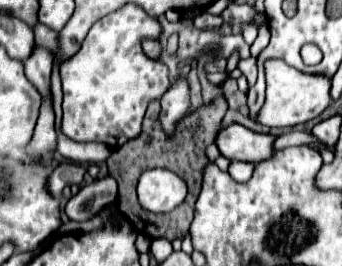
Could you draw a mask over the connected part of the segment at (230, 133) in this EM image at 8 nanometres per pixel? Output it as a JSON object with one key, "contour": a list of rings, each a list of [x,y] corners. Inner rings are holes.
{"contour":[[[230,124],[220,128],[216,134],[216,146],[220,154],[228,160],[246,160],[246,162],[262,162],[274,154],[272,148],[274,136],[256,134],[242,124]]]}

